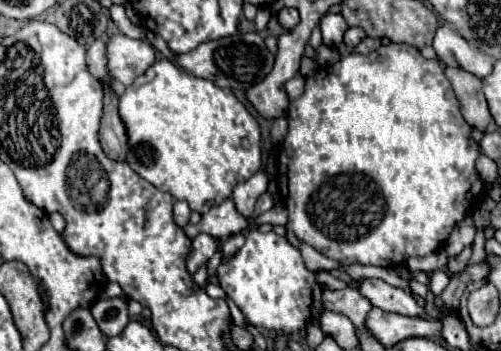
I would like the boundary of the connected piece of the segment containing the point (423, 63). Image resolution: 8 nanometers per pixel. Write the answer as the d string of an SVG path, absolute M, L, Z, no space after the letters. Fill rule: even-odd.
M389 44L379 46L377 50L369 54L357 54L351 52L333 66L325 66L317 70L311 78L307 78L303 96L289 102L287 122L289 132L279 148L279 170L277 170L277 188L281 194L283 204L287 206L289 222L287 228L293 230L293 234L303 240L305 244L313 246L317 252L325 254L327 258L333 258L341 262L343 266L351 264L365 264L365 266L383 266L393 268L401 266L411 256L429 256L435 252L451 234L453 226L465 218L465 212L469 206L477 206L477 202L483 198L483 182L477 176L475 160L481 154L479 146L469 138L471 126L463 120L459 112L459 102L455 94L441 94L441 64L439 60L425 60L415 46L409 44ZM465 170L473 170L473 178L477 178L477 196L473 194L473 178L465 178Z

